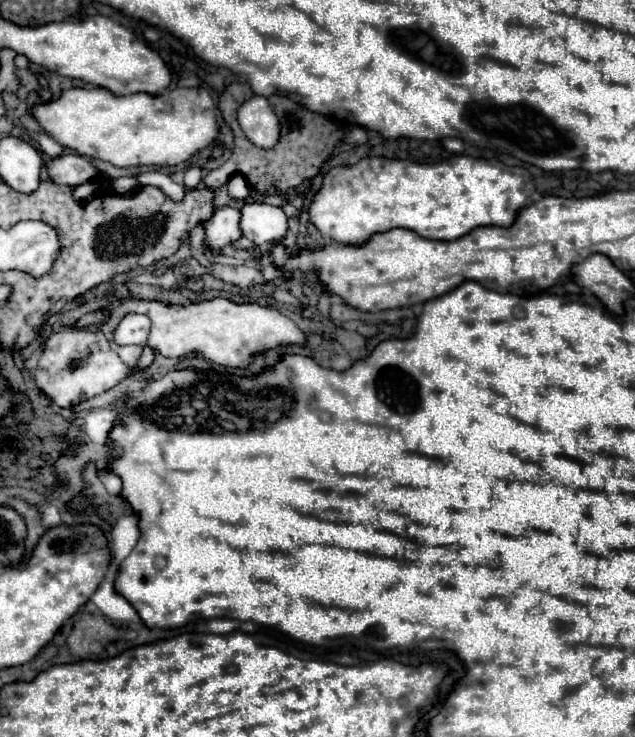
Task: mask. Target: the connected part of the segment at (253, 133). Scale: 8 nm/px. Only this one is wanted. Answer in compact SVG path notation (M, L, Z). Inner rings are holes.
M253 96L249 102L251 108L247 112L247 102L239 108L239 124L245 136L259 148L275 148L281 136L281 122L271 110L265 96Z

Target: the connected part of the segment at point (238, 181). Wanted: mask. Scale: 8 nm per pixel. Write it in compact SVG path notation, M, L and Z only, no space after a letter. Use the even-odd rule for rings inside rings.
M235 174L235 176L229 178L227 190L229 190L229 196L233 200L245 200L249 196L249 186L247 186L247 182L245 182L245 178L241 174Z

